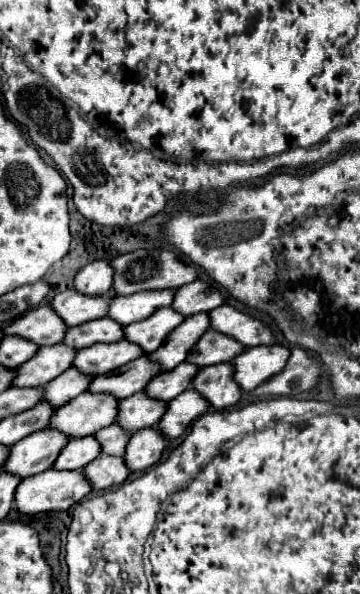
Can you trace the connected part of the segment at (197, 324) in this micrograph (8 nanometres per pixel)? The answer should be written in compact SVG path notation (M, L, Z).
M207 313L187 317L179 327L175 327L175 331L171 331L171 335L167 335L167 339L157 351L147 353L149 361L157 363L161 371L171 371L171 367L185 361L191 347L207 329L209 329Z

